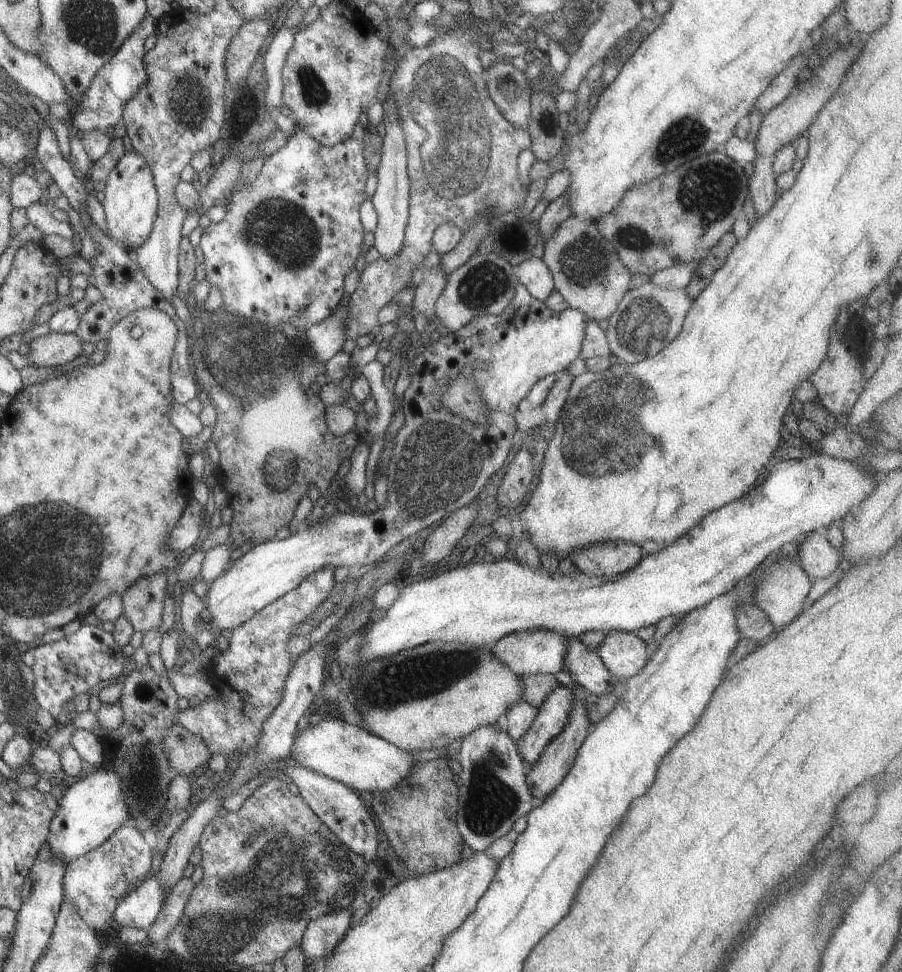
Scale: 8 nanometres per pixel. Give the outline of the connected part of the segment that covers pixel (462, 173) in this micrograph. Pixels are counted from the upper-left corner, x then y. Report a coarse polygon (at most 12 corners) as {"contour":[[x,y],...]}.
{"contour":[[513,8],[466,15],[391,78],[411,179],[400,258],[348,300],[370,334],[445,223],[517,210],[528,128],[503,119],[477,40]]}

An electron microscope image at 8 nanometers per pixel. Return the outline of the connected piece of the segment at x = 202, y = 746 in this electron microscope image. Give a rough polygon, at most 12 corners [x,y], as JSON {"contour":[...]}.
{"contour":[[180,724],[162,750],[178,774],[191,775],[212,758],[208,744]]}

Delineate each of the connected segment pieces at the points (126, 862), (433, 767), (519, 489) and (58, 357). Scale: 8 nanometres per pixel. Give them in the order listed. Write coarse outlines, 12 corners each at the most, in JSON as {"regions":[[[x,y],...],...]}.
{"regions":[[[120,826],[65,866],[63,898],[107,932],[151,848]],[[447,756],[374,792],[381,835],[413,876],[462,859]],[[521,449],[498,488],[508,510],[524,500],[534,478],[533,450]],[[44,329],[28,339],[32,367],[64,365],[83,354],[76,333]]]}

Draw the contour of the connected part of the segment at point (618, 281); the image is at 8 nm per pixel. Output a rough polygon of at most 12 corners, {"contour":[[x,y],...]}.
{"contour":[[571,215],[544,246],[555,290],[610,318],[632,272],[595,222]]}

